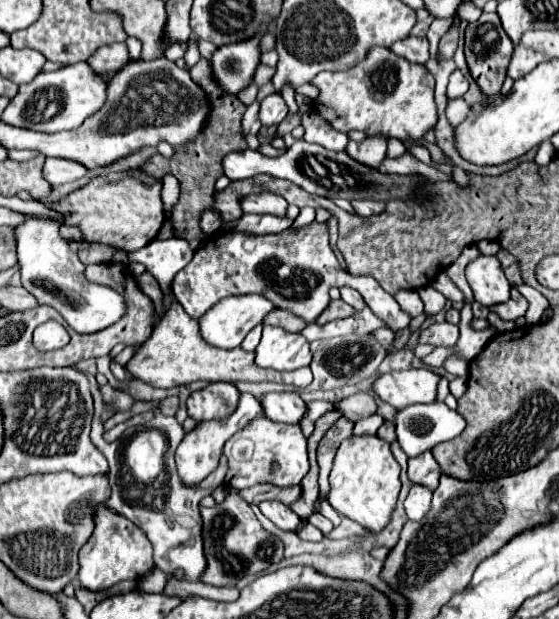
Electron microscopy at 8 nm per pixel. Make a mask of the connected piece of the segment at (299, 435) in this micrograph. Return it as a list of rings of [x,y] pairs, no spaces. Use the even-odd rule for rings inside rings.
[[[268,417],[254,419],[246,429],[238,431],[234,437],[230,437],[224,445],[224,455],[228,457],[228,473],[226,473],[226,485],[232,485],[236,489],[246,489],[256,483],[274,483],[278,487],[298,485],[304,475],[310,469],[308,455],[306,455],[306,437],[300,429],[300,425],[286,425],[270,421]],[[278,461],[280,469],[270,475],[270,463]]]

